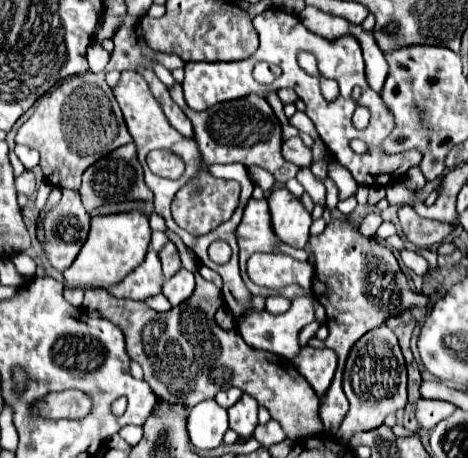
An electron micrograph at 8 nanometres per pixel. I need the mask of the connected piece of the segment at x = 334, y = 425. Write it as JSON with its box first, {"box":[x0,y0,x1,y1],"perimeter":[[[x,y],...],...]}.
{"box":[308,220,426,436],"perimeter":[[[332,220],[320,236],[310,238],[308,248],[316,256],[312,292],[314,298],[326,308],[326,324],[330,328],[330,336],[326,340],[312,338],[308,344],[312,348],[330,348],[338,356],[334,380],[328,388],[326,398],[322,398],[320,402],[320,416],[326,434],[334,436],[348,412],[348,400],[342,392],[342,370],[350,348],[358,338],[362,338],[368,330],[380,326],[388,316],[400,314],[412,306],[426,306],[426,296],[414,294],[410,290],[408,280],[402,274],[394,254],[374,238],[362,236],[352,220]]]}

